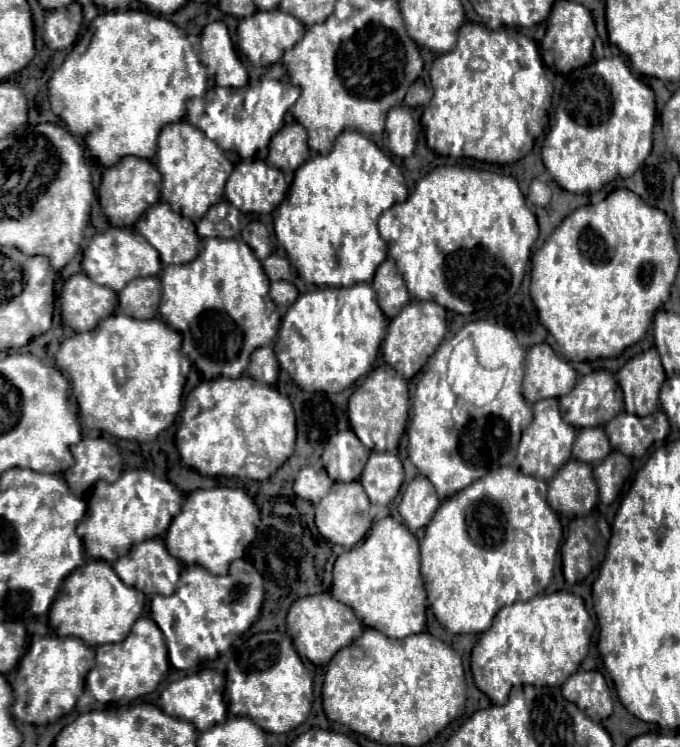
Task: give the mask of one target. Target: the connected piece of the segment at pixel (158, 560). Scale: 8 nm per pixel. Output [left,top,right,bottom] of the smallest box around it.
[113,539,183,597]

